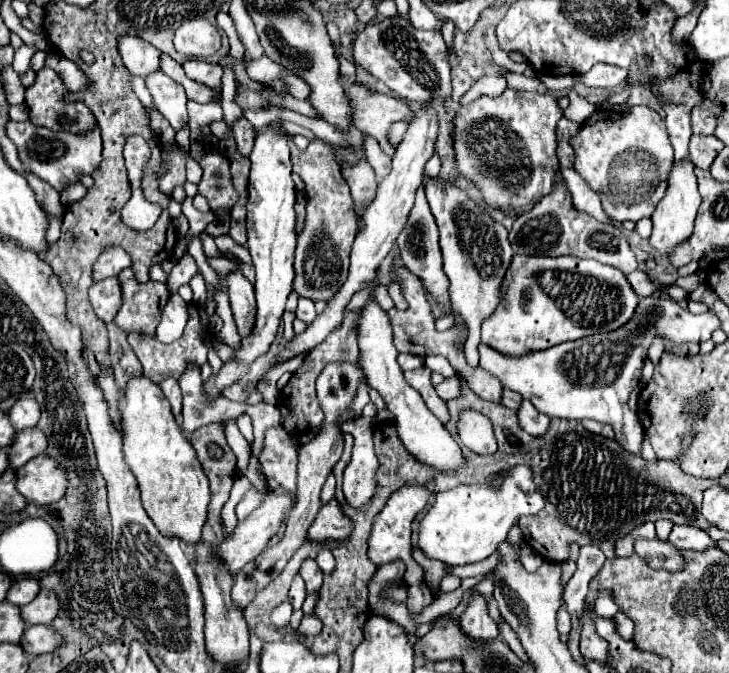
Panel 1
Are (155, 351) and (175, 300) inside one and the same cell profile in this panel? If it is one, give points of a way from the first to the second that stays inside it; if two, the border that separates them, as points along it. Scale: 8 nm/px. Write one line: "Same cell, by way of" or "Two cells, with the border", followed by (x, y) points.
Two cells, with the border (155, 335), (158, 336), (159, 341), (162, 341), (163, 344), (172, 344), (172, 342), (176, 342), (176, 340), (179, 340), (183, 334)

